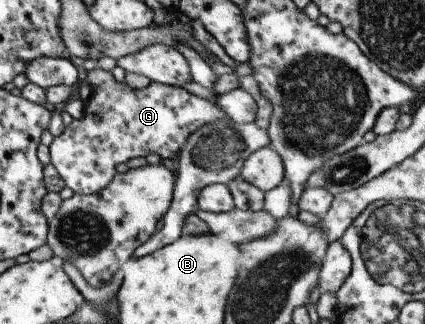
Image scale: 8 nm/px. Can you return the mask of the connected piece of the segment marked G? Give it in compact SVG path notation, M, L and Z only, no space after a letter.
M96 68L83 73L82 76L93 90L93 97L86 104L85 118L74 120L66 128L66 132L63 132L62 136L55 137L50 144L52 164L65 180L66 186L76 195L102 192L103 188L107 188L118 175L117 166L133 158L146 157L149 154L157 154L160 160L173 158L175 154L180 154L186 147L187 140L190 140L191 134L203 127L203 124L215 123L215 120L231 122L216 104L193 96L182 87L152 82L148 88L133 89L125 81L119 82L113 74L103 68Z

